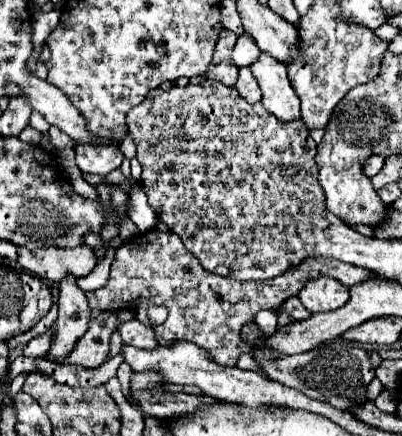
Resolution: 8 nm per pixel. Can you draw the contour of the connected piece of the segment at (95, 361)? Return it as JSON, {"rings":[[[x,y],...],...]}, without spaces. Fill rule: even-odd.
{"rings":[[[105,311],[91,319],[89,331],[77,341],[75,351],[65,359],[67,363],[83,365],[85,369],[97,369],[109,357],[110,338],[116,330],[117,313]]]}

